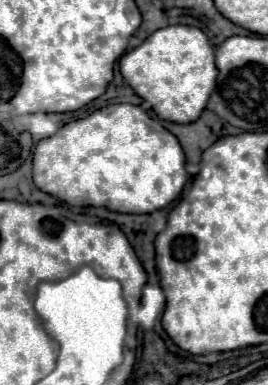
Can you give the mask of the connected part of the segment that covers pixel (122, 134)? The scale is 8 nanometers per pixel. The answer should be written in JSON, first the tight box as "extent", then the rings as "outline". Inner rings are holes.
{"extent":[32,104,188,214],"outline":[[[110,104],[40,140],[32,156],[32,178],[42,192],[72,206],[150,214],[180,196],[188,176],[184,162],[176,136],[140,106]]]}

